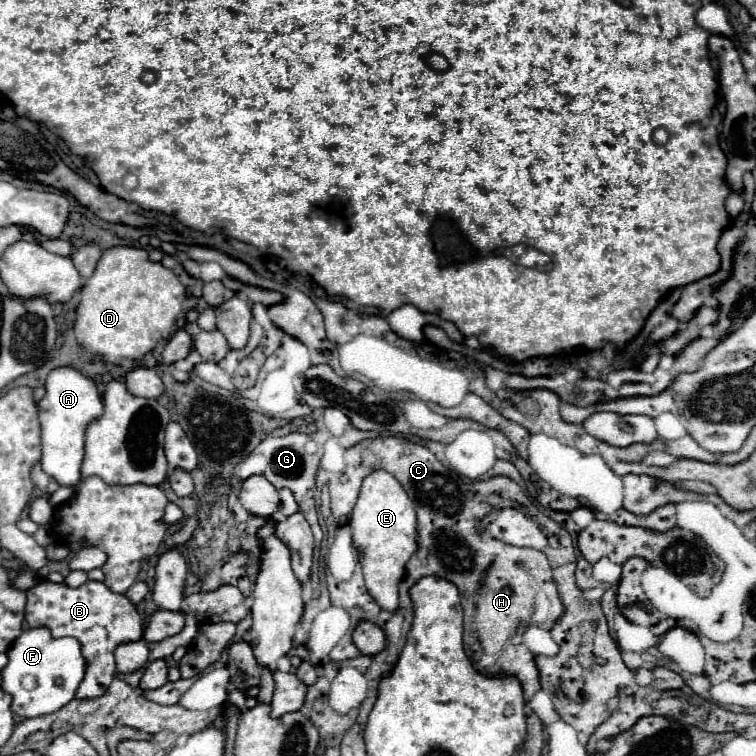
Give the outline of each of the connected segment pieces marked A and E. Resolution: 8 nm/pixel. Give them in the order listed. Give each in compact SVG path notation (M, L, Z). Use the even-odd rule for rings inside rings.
M56 368L48 374L46 378L46 396L38 402L38 414L40 414L40 424L42 424L42 460L40 466L42 470L52 476L60 486L78 486L82 482L82 460L84 460L84 432L90 422L100 418L104 412L102 398L98 396L94 380L84 376L82 372L74 368Z
M376 470L362 482L358 502L352 510L350 528L362 564L366 590L382 610L394 612L398 608L398 584L404 576L406 562L418 550L414 502L392 474L386 470Z

